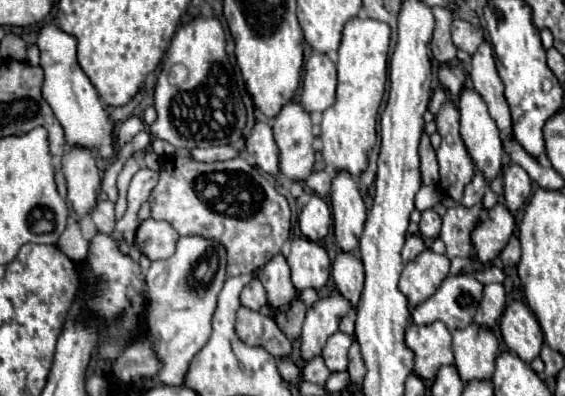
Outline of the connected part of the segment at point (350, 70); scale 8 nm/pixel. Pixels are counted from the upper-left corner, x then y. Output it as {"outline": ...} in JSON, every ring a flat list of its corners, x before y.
{"outline":[[353,18,343,30,337,60,337,100,323,112,321,140,323,160,335,172,347,170,359,176,367,168,367,154,377,140,377,110,387,82,387,54,389,54,391,28,385,22,371,18]]}

